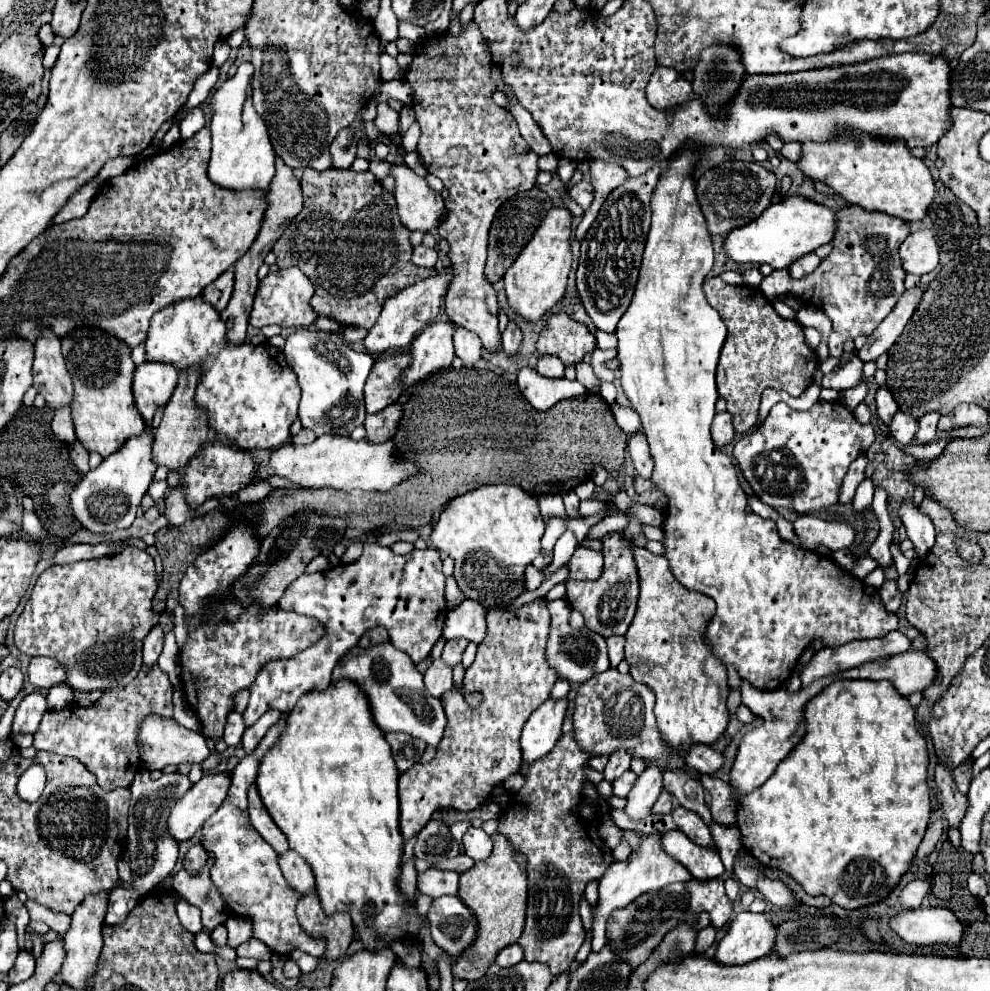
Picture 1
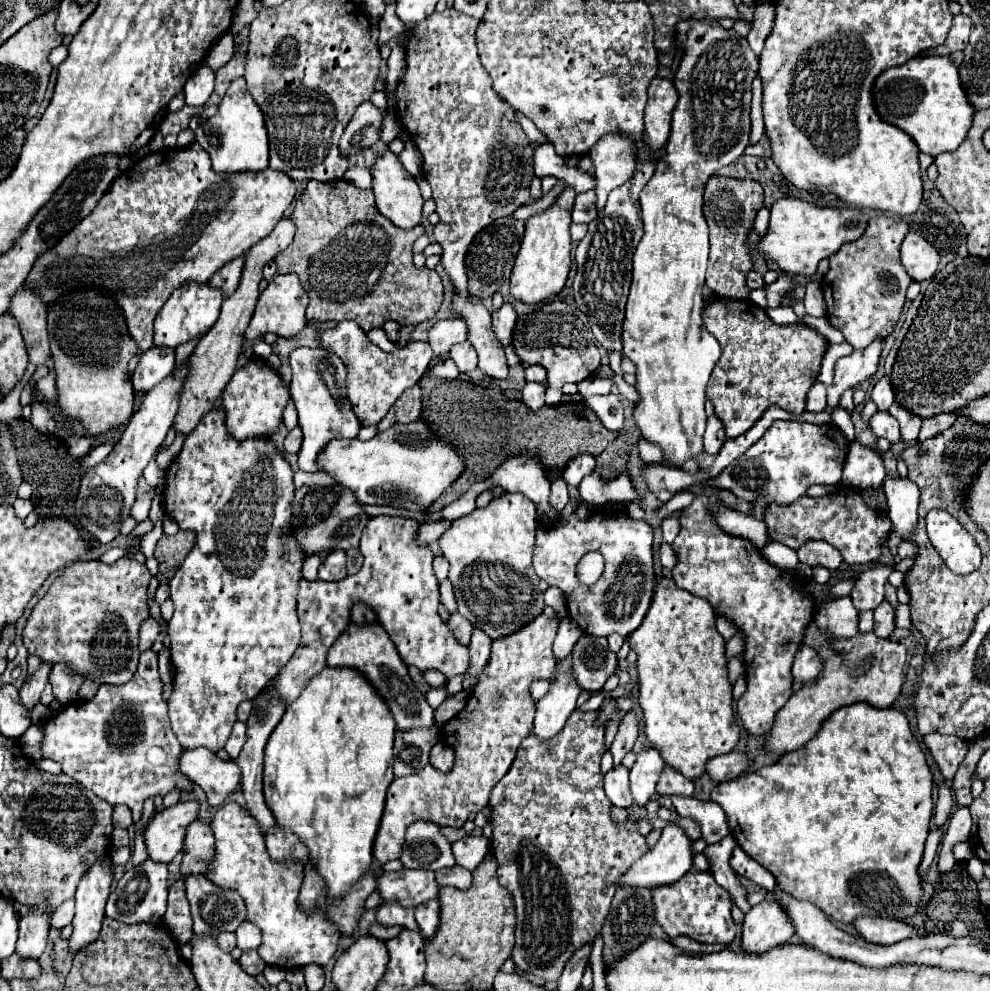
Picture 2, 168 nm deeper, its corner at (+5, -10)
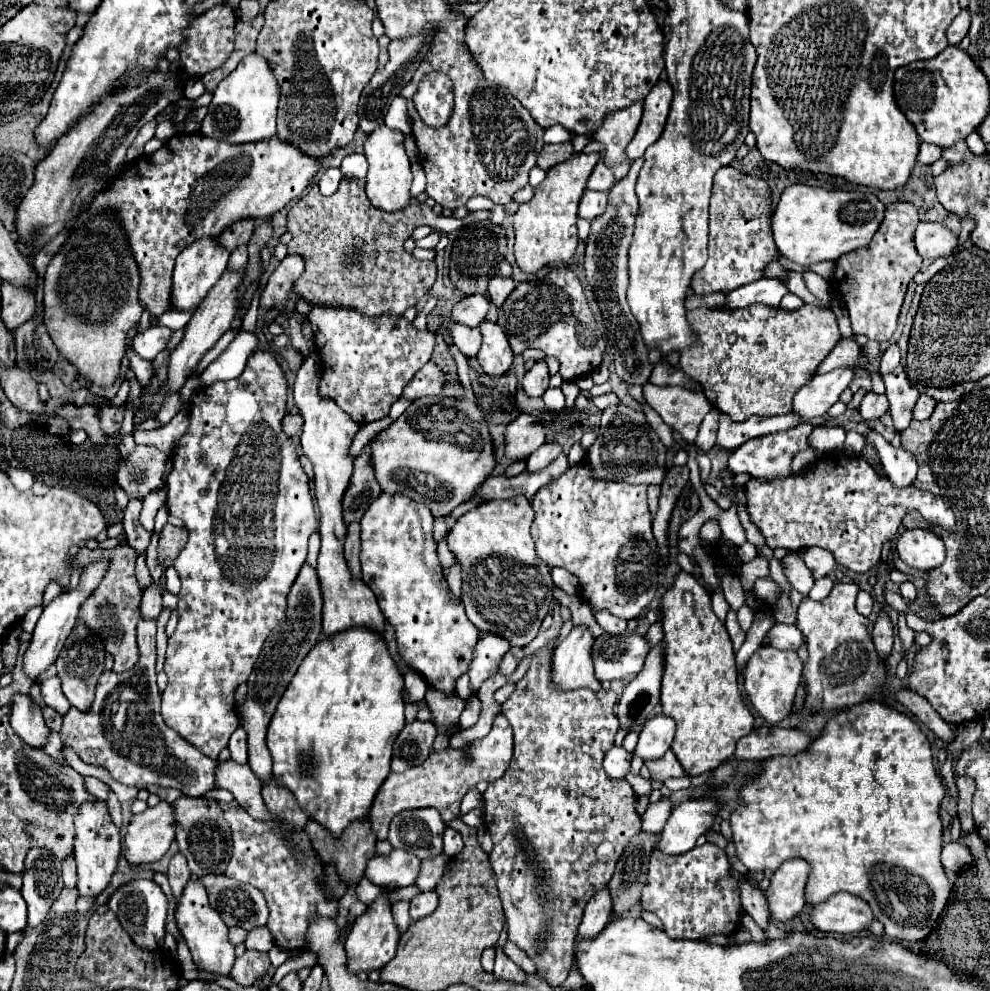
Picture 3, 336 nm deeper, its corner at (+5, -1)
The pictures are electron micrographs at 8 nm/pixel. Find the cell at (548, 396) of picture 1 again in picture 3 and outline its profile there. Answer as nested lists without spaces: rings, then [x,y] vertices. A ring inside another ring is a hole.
[[[536,362],[532,366],[532,370],[526,372],[526,376],[522,378],[522,388],[528,396],[542,396],[548,388],[548,366],[546,362]]]

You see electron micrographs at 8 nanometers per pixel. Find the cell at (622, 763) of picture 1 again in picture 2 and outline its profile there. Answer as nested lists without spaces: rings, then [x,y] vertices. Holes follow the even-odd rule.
[[[630,711],[622,719],[622,723],[618,727],[618,733],[616,733],[616,739],[614,739],[612,747],[610,747],[610,751],[614,755],[614,765],[618,765],[628,751],[632,751],[632,747],[634,747],[634,743],[638,739],[638,733],[640,733],[638,717],[636,717],[634,711]]]

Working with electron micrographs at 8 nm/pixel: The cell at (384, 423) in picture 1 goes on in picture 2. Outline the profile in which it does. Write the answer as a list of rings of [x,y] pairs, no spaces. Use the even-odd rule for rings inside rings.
[[[414,385],[400,395],[392,411],[378,423],[378,431],[384,431],[396,423],[412,423],[420,417],[420,413],[422,413],[422,389],[420,385]]]

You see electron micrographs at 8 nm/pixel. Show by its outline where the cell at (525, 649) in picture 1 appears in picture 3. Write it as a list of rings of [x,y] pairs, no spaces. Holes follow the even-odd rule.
[[[498,712],[490,734],[470,742],[466,752],[446,748],[442,752],[432,752],[424,764],[412,766],[402,774],[390,772],[384,784],[380,786],[378,796],[374,798],[374,804],[370,808],[372,832],[378,836],[378,840],[386,840],[390,820],[402,810],[410,810],[410,808],[436,808],[442,820],[448,824],[450,820],[458,818],[460,802],[464,794],[482,780],[494,782],[496,778],[500,778],[506,772],[510,760],[512,760],[512,726],[502,716],[502,712]]]

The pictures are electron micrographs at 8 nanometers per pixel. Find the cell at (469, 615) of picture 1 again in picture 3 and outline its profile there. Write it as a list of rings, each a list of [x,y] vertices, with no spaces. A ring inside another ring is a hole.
[[[480,634],[476,646],[474,646],[474,658],[468,668],[470,686],[482,686],[484,680],[488,680],[492,674],[496,674],[498,664],[502,656],[508,652],[510,644],[504,638],[498,638],[496,634]]]

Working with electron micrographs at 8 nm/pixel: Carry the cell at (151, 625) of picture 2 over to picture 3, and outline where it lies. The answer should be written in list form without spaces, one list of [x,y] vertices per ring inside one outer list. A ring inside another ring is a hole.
[[[148,586],[142,596],[142,620],[158,620],[162,612],[162,596],[154,586]]]

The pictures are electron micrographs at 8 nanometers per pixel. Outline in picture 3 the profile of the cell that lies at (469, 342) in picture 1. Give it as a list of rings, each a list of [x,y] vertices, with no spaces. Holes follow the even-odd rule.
[[[450,324],[448,330],[450,330],[450,336],[452,336],[452,342],[458,346],[458,350],[464,356],[474,358],[478,354],[480,342],[482,342],[478,328],[470,328],[470,326],[462,326],[462,324]]]

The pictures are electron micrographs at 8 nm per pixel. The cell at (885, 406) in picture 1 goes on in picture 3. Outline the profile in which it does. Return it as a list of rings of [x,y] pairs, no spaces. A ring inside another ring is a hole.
[[[892,344],[880,360],[880,376],[894,372],[898,368],[898,364],[900,364],[900,348],[898,348],[898,344]]]

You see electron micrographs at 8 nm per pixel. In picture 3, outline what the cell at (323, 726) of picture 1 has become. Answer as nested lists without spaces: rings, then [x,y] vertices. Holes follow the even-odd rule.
[[[350,630],[350,632],[342,632],[336,634],[334,638],[324,638],[324,642],[316,644],[310,654],[302,660],[296,676],[292,678],[290,686],[286,688],[286,694],[282,694],[278,708],[274,712],[274,718],[268,726],[268,750],[272,754],[274,760],[274,780],[278,786],[288,788],[298,806],[310,816],[310,820],[318,822],[322,828],[326,828],[334,838],[340,838],[344,834],[344,830],[354,822],[354,820],[362,820],[368,816],[370,806],[374,802],[374,796],[378,792],[378,788],[382,786],[382,782],[386,780],[386,776],[390,774],[390,760],[392,760],[392,742],[398,736],[398,732],[402,730],[402,726],[406,724],[404,720],[404,700],[402,700],[402,674],[398,672],[392,656],[388,654],[386,642],[382,636],[370,632],[370,630]]]

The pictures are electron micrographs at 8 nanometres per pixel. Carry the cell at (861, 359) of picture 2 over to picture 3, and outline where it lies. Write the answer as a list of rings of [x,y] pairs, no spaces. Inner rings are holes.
[[[856,366],[850,368],[836,368],[826,374],[816,374],[798,396],[794,396],[794,412],[806,414],[806,418],[818,418],[828,412],[828,408],[840,400],[840,394],[850,386]]]

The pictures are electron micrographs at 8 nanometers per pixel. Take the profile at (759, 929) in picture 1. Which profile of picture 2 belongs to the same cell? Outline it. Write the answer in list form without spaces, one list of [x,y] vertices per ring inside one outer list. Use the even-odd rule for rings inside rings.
[[[766,899],[758,905],[754,905],[744,919],[744,931],[742,931],[742,949],[750,953],[764,953],[772,947],[784,945],[794,937],[794,923],[790,923],[790,915],[782,911],[782,903],[776,899]]]

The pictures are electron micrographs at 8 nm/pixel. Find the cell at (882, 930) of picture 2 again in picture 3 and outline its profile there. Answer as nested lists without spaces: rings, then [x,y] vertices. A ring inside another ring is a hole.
[[[836,894],[810,912],[810,920],[818,930],[834,934],[860,934],[870,928],[874,914],[870,906],[852,894]]]

